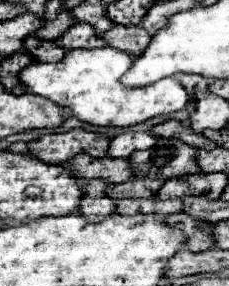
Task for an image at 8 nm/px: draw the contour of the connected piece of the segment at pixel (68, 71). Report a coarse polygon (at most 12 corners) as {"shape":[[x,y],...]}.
{"shape":[[112,46],[34,62],[20,82],[88,124],[186,108],[174,78],[128,88],[138,56]]}

